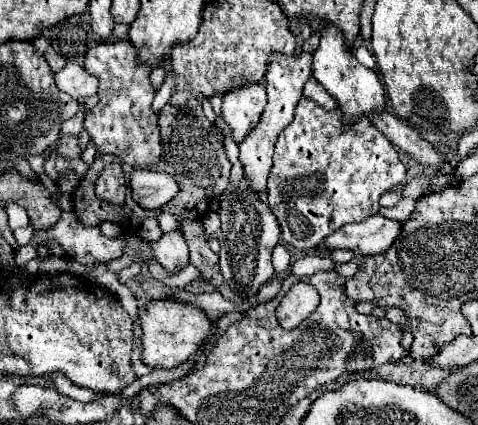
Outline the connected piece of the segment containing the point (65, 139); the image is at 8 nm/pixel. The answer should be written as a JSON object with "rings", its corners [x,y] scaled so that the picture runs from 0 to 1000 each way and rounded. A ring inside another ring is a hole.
{"rings":[[[126,320],[117,334],[117,362],[126,372],[172,372],[172,344],[163,334],[163,320]]]}

